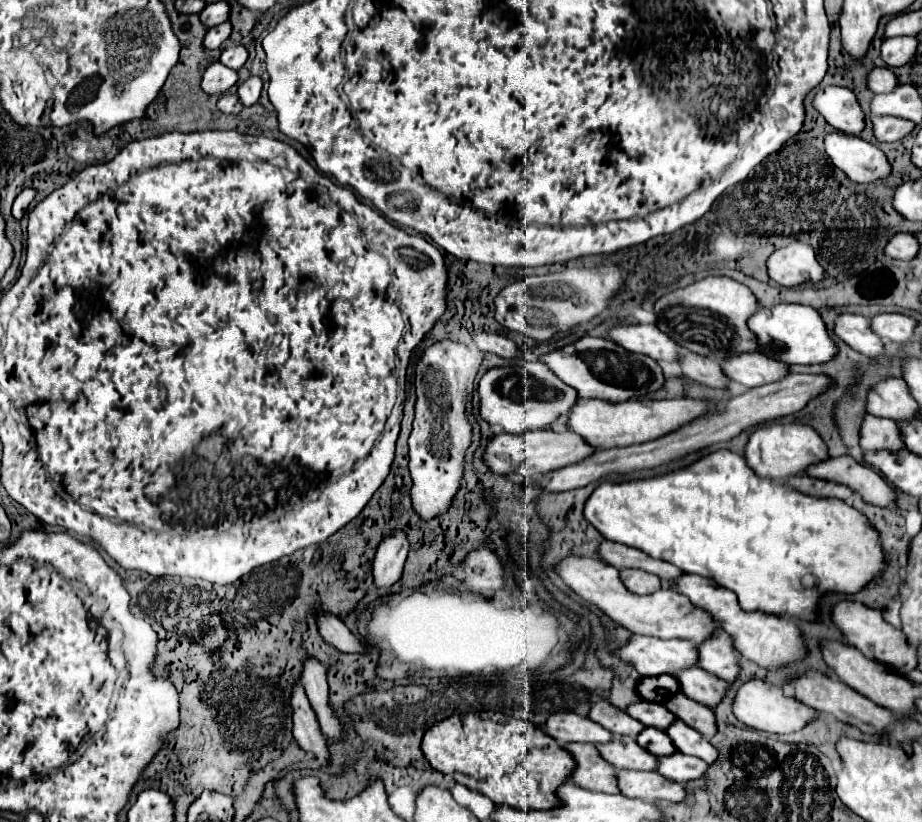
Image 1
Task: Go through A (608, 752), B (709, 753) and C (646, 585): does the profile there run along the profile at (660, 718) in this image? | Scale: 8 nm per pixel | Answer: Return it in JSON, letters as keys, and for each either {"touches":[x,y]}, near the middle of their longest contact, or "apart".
{"A":"apart","B":{"touches":[671,725]},"C":"apart"}

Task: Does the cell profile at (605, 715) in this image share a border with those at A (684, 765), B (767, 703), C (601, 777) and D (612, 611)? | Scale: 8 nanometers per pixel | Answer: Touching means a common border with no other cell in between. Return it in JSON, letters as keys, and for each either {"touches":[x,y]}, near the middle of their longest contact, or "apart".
{"A":"apart","B":"apart","C":"apart","D":"apart"}

